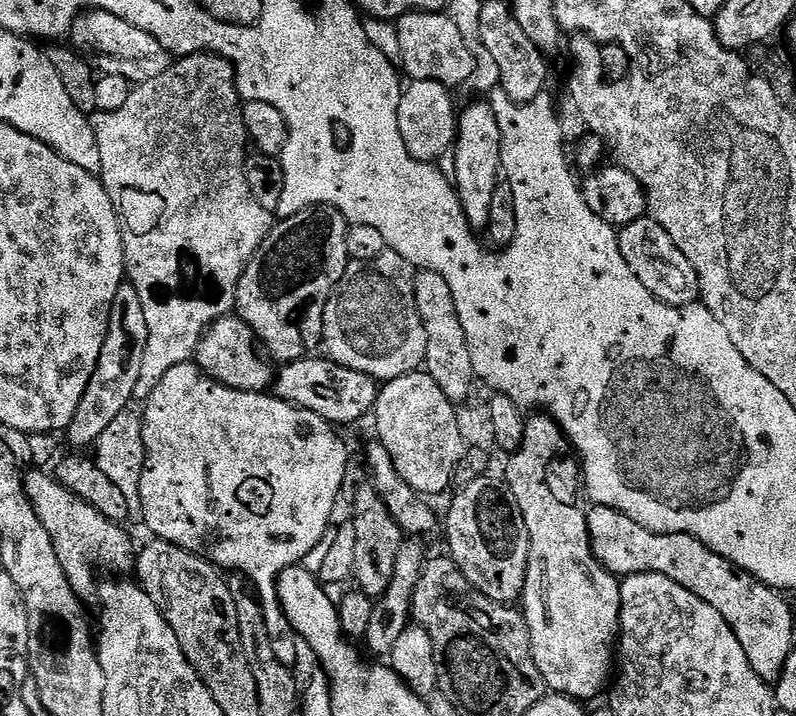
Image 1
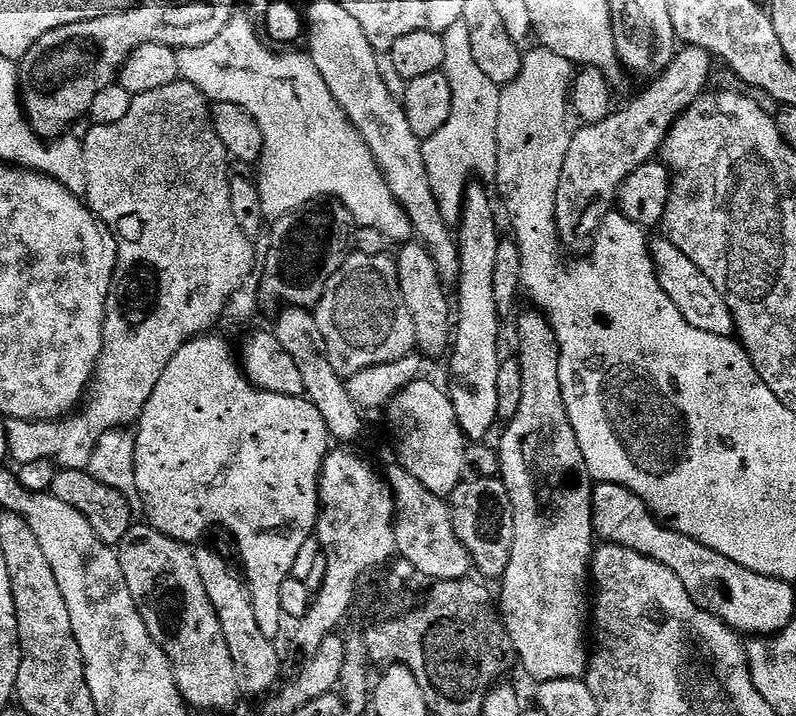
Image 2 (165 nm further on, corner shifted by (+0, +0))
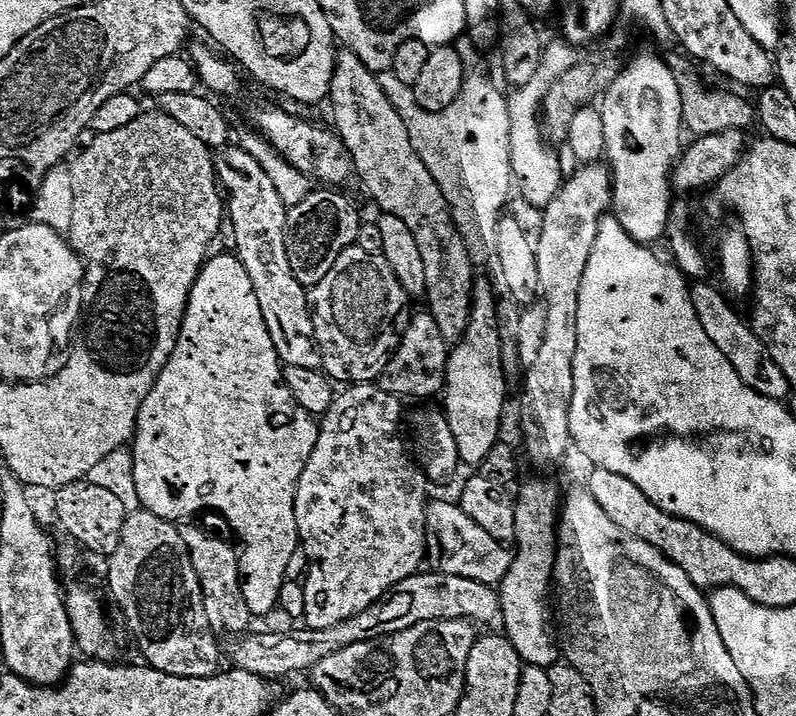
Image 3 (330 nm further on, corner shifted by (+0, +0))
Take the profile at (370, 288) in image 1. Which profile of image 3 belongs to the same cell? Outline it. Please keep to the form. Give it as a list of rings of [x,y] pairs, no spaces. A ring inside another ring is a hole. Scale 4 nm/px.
[[[357,246],[346,249],[342,258],[334,262],[334,270],[330,270],[330,274],[326,274],[326,278],[322,278],[322,282],[318,282],[318,286],[308,292],[308,302],[311,304],[323,371],[329,380],[340,386],[379,381],[388,369],[393,354],[398,350],[400,339],[407,332],[408,323],[414,315],[413,309],[408,309],[410,298],[402,282],[398,282],[394,270],[390,270],[390,262],[386,262],[383,255],[368,254]]]

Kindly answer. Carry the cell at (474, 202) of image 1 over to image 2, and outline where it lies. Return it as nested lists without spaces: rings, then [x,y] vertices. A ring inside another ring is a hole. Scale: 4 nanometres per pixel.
[[[480,182],[466,187],[462,202],[462,214],[456,232],[459,246],[460,276],[456,283],[456,329],[450,366],[452,388],[450,395],[456,417],[465,437],[480,442],[484,435],[498,423],[498,374],[500,354],[500,323],[502,317],[497,310],[494,295],[494,271],[502,233],[498,230],[496,210],[487,190]]]

